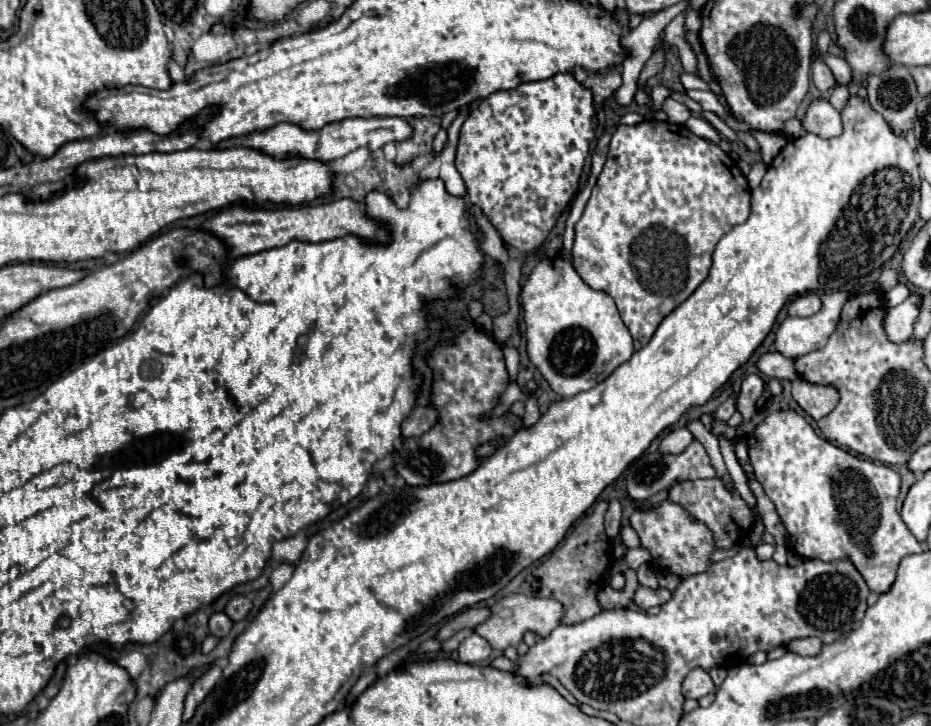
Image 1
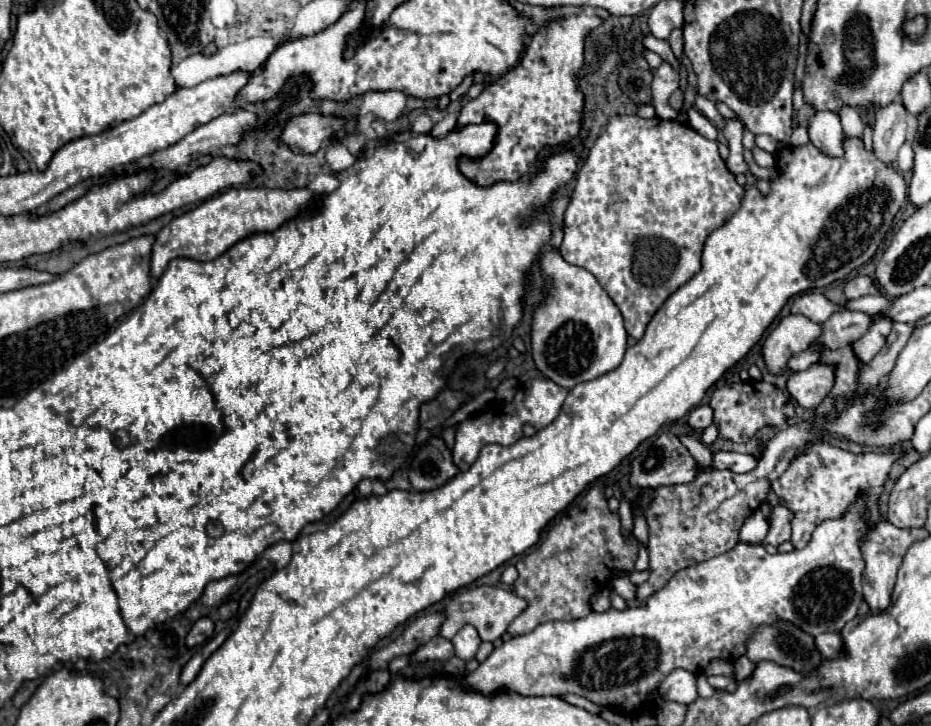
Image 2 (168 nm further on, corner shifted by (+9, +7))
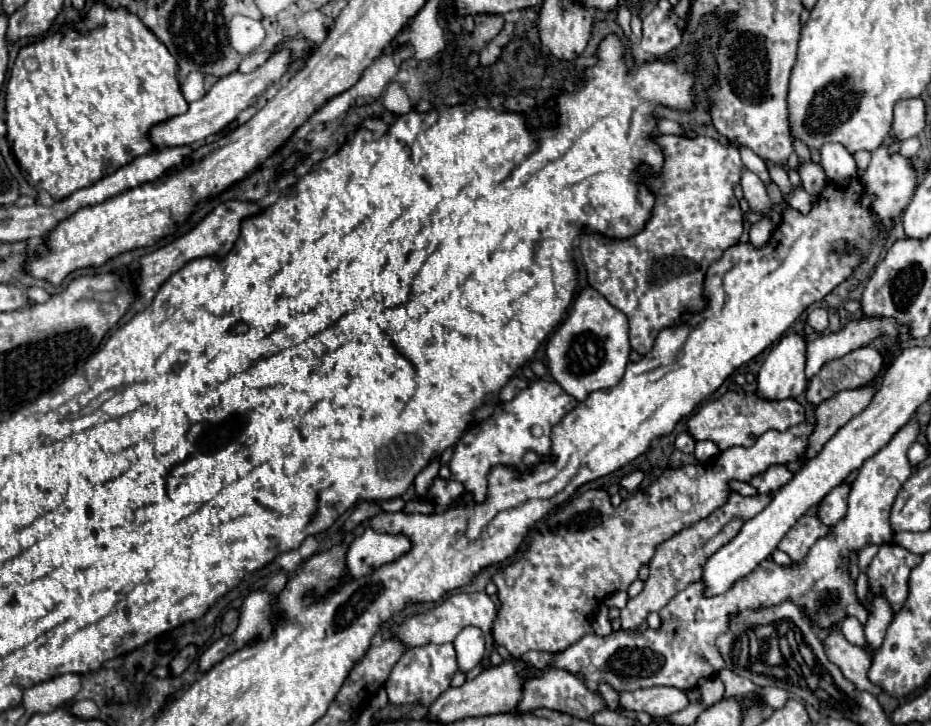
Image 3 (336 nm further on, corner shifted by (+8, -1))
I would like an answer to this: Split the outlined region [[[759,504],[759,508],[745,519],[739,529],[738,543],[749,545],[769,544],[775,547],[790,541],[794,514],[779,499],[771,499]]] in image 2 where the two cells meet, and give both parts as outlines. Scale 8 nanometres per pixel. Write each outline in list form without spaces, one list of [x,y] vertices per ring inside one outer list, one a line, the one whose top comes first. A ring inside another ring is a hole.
[[[771,499],[771,501],[773,501],[771,526],[763,544],[770,543],[778,547],[791,539],[794,514],[784,504],[779,503],[779,499]]]
[[[763,501],[759,508],[745,519],[739,529],[738,543],[749,545],[762,545],[771,526],[772,505],[769,501]]]

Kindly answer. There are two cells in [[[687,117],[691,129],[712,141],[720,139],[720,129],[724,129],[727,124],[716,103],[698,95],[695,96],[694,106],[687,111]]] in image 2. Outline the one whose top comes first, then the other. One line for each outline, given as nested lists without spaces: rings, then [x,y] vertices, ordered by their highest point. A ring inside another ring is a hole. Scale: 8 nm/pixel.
[[[695,96],[695,102],[694,102],[694,107],[696,107],[699,112],[709,121],[711,121],[712,125],[714,125],[718,130],[724,129],[725,125],[727,124],[727,121],[725,118],[723,118],[723,115],[719,113],[716,103],[712,103],[709,100],[706,100],[705,97],[702,96]]]
[[[691,107],[687,111],[688,124],[691,129],[695,129],[703,137],[710,139],[712,141],[720,139],[720,130],[718,130],[711,121],[699,112],[696,107]]]

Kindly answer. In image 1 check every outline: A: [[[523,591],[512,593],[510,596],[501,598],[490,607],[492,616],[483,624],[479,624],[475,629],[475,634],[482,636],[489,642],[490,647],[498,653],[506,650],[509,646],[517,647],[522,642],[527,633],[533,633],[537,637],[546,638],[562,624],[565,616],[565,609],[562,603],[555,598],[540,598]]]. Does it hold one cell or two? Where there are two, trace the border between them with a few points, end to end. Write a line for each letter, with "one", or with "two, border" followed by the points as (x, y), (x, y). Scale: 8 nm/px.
A: one

